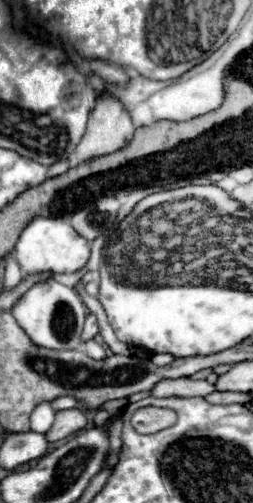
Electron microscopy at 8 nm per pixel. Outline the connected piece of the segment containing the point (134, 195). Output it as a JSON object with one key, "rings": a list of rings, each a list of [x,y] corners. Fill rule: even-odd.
{"rings":[[[158,186],[134,187],[134,189],[120,189],[120,191],[117,191],[116,197],[121,202],[117,223],[120,223],[124,217],[132,212],[138,201],[156,192],[158,192]]]}

